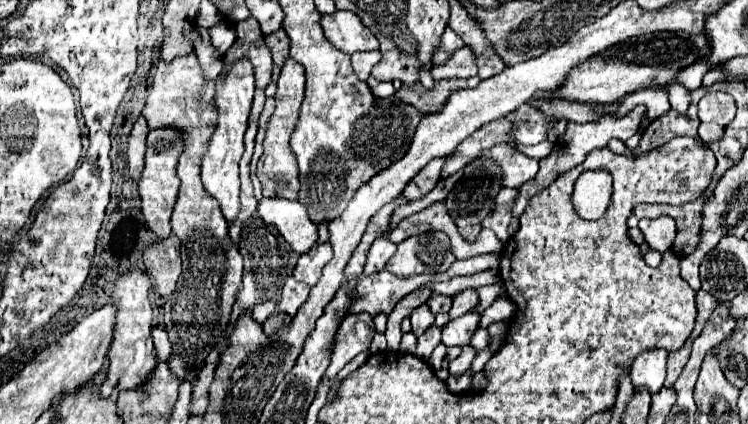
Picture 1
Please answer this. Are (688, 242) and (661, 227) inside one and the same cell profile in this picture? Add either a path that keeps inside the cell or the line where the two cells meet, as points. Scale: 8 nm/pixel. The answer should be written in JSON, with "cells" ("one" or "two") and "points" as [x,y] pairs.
{"cells":"two","points":[[643,219],[656,219],[657,217],[666,215],[667,217],[673,218],[676,221],[677,234],[672,249]]}

